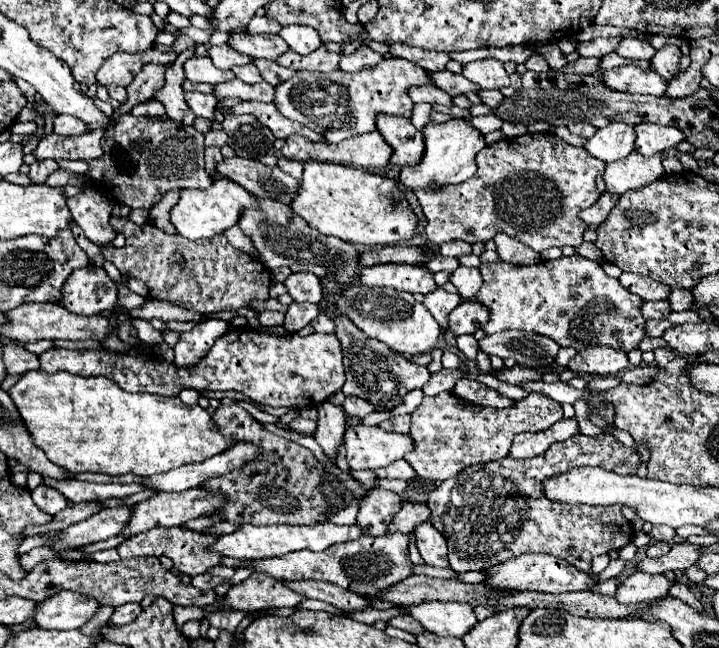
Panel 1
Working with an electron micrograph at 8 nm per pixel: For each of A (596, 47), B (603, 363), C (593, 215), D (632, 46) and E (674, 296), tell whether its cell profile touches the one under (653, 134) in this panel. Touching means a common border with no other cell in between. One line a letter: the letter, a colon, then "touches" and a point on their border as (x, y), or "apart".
A: apart
B: apart
C: apart
D: apart
E: apart

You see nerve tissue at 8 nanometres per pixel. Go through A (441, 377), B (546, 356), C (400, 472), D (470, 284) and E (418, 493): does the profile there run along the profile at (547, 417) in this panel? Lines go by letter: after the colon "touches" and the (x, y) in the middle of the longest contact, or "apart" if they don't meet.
A: touches (439, 393)
B: apart
C: touches (410, 465)
D: apart
E: touches (427, 478)

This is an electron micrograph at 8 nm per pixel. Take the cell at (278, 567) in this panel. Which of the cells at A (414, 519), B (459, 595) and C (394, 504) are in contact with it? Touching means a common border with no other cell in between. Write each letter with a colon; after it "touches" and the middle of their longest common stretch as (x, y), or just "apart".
A: touches (398, 531)
B: touches (393, 585)
C: touches (374, 535)

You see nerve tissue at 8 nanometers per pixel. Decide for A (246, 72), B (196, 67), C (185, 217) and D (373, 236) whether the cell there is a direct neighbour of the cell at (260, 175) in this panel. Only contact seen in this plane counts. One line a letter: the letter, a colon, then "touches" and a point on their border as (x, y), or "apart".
A: apart
B: apart
C: touches (239, 185)
D: touches (295, 193)

